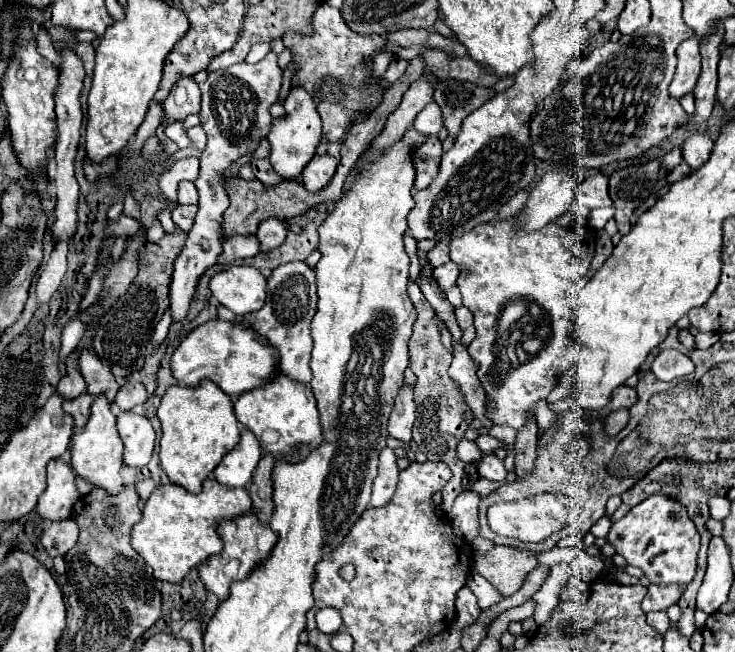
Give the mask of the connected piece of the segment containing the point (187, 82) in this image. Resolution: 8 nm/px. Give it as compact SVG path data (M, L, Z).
M182 77L174 87L176 91L172 89L168 99L162 103L162 123L168 125L174 121L182 121L190 113L200 113L200 89L192 81L192 77Z

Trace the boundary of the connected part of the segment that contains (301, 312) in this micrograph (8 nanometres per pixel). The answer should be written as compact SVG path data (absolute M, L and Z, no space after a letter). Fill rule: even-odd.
M294 261L294 263L280 265L272 271L272 275L268 277L268 299L260 311L250 313L246 317L236 317L238 323L250 325L254 331L266 337L280 353L280 371L304 385L308 385L312 379L310 365L308 365L312 353L310 323L316 313L316 301L318 295L316 295L314 269L308 267L304 261Z

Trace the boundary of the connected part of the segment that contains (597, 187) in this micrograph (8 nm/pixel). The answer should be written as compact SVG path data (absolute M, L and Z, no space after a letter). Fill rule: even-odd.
M600 173L588 177L576 193L576 203L582 203L590 209L612 207L612 201L610 201L610 195L608 195L608 179Z

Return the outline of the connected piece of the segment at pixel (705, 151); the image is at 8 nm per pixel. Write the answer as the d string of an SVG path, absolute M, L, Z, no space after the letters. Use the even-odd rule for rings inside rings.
M696 133L692 137L688 137L682 145L682 155L684 155L684 161L692 167L692 169L698 169L702 167L708 157L710 157L710 151L712 151L712 145L714 141L704 135L704 133Z

